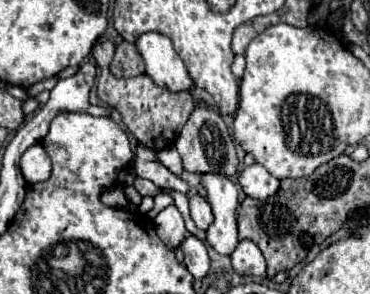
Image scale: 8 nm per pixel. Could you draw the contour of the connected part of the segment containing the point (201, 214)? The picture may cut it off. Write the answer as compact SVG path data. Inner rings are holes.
M198 194L190 198L190 216L200 230L208 230L208 226L214 222L214 214L212 214L210 204L206 202L206 198L202 198Z

